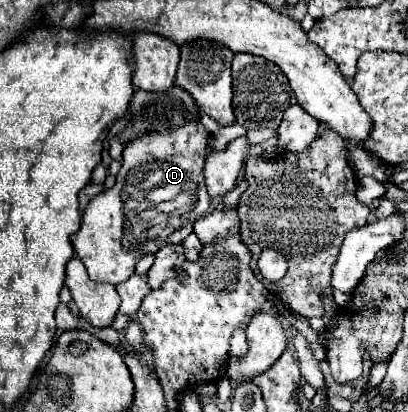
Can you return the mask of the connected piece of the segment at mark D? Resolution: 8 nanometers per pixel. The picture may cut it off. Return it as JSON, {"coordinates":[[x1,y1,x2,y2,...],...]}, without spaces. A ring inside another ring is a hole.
{"coordinates":[[188,121,172,131,150,131,126,143,126,149,148,149,150,157,142,151,126,151,116,185,90,199,80,229,70,235,74,253,86,265,88,277,100,283,124,283,140,257,156,253,166,243,182,243,192,233,192,223,210,209,202,175,210,151,208,141,210,133,198,121],[118,183,124,183,124,199,120,199]]}

